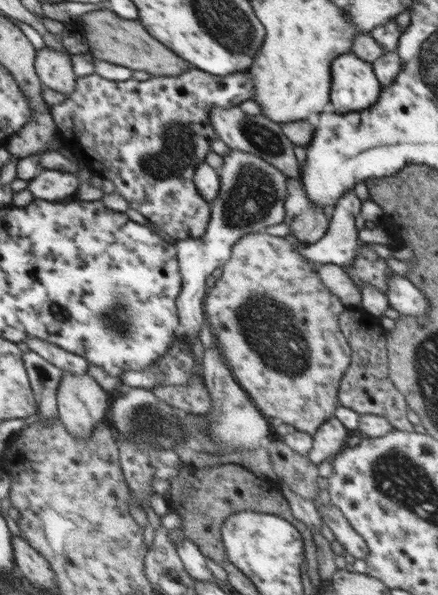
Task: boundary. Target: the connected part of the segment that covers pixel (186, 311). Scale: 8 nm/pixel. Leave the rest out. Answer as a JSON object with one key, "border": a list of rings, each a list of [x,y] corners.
{"border":[[[231,150],[229,154],[223,157],[223,165],[218,174],[221,180],[218,196],[210,202],[211,217],[206,227],[206,232],[200,238],[189,238],[188,240],[177,240],[177,259],[179,272],[182,275],[182,289],[176,302],[179,323],[184,328],[184,338],[188,342],[194,341],[199,337],[200,328],[207,324],[204,313],[204,300],[207,295],[206,279],[211,273],[224,266],[230,258],[232,245],[245,234],[267,232],[274,230],[277,224],[285,219],[285,200],[287,195],[288,177],[268,164],[262,157],[250,154],[249,152],[240,152]]]}

